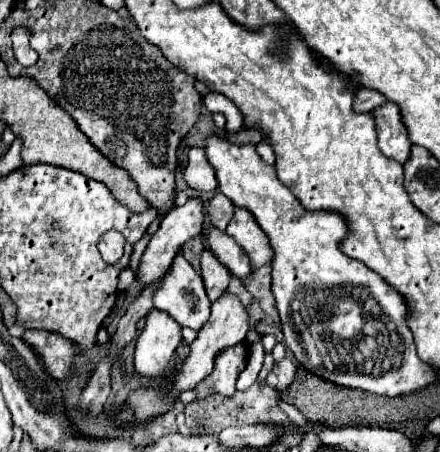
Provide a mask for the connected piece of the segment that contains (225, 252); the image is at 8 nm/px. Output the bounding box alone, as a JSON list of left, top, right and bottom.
[205,229,253,279]

